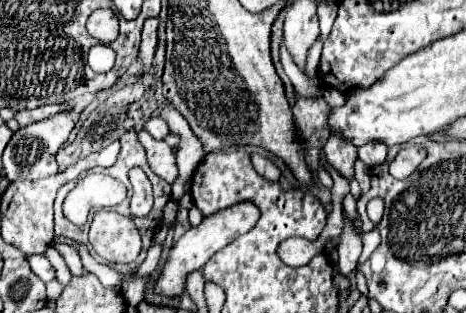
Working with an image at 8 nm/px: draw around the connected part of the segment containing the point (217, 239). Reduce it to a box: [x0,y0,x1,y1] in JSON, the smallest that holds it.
[155,202,259,296]

